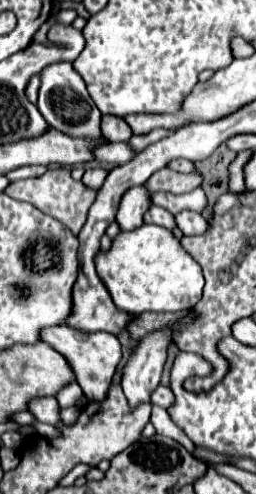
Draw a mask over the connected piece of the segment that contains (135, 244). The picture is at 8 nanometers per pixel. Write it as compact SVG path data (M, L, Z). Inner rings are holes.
M142 225L128 233L120 231L110 251L96 255L96 271L108 287L114 305L134 315L146 311L190 311L200 301L204 287L202 267L182 249L172 231L158 225Z

